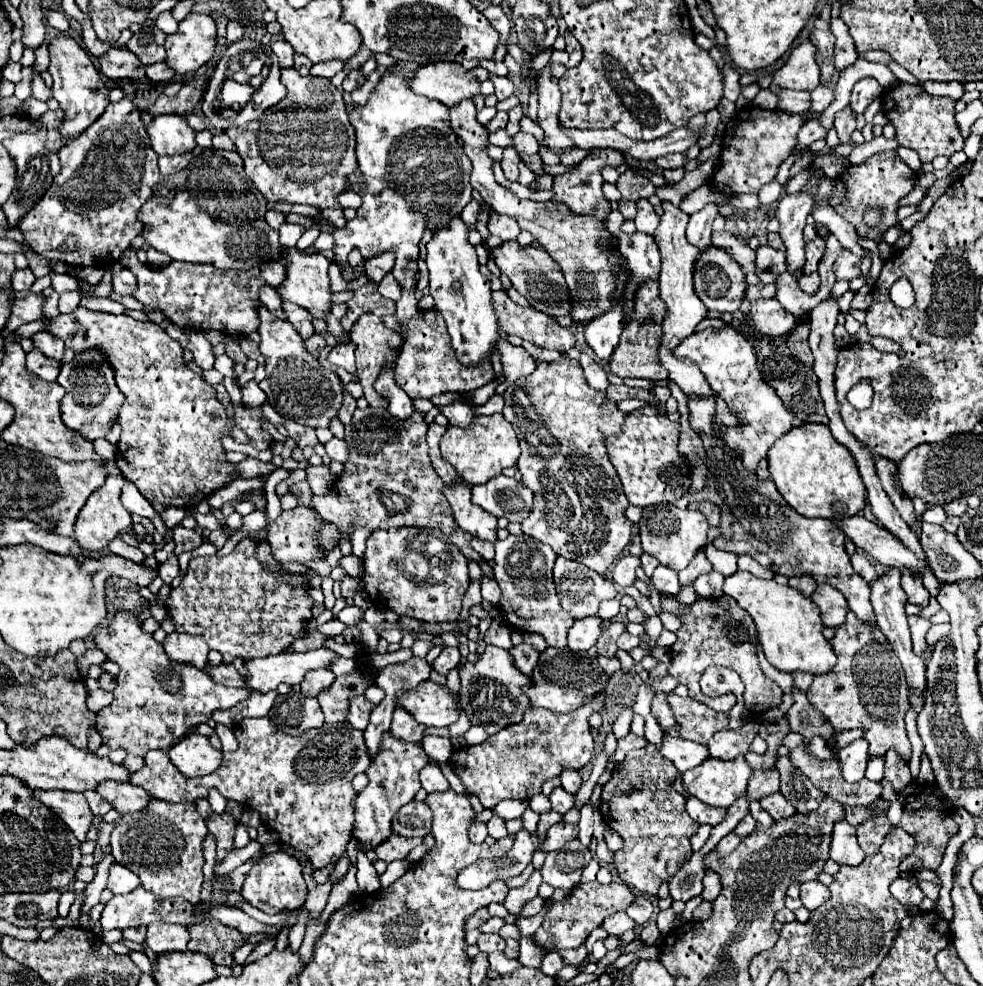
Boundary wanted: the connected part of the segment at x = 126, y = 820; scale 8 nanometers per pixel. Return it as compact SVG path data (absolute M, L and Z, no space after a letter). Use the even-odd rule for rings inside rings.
M153 800L145 810L121 816L111 834L111 854L119 864L141 878L141 886L155 892L159 898L181 896L195 904L201 900L205 836L207 826L195 810L195 804Z

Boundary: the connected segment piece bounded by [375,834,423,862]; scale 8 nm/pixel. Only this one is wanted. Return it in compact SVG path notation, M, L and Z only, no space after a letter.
M391 834L391 836L387 838L387 842L381 842L381 846L377 846L375 854L377 854L377 858L381 858L381 860L385 860L385 862L403 860L403 858L407 856L407 852L409 852L413 846L421 844L421 842L423 842L421 838L403 838L403 836Z

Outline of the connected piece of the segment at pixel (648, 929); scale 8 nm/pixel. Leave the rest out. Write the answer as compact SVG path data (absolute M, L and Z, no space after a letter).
M651 920L651 922L647 922L647 924L643 926L643 930L641 930L641 934L639 934L639 938L647 942L645 946L651 946L651 944L655 944L655 940L657 940L657 936L659 936L659 928L657 928L657 924L655 924L653 920Z

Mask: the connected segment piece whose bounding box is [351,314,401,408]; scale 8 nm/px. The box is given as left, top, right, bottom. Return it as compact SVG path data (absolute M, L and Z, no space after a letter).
M361 314L361 318L351 328L351 340L357 344L357 378L363 386L369 406L387 408L387 400L375 392L373 384L391 356L391 350L401 344L399 334L391 328L385 328L381 316Z

